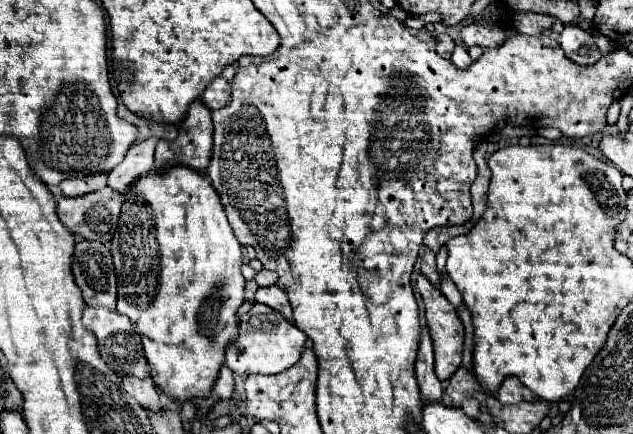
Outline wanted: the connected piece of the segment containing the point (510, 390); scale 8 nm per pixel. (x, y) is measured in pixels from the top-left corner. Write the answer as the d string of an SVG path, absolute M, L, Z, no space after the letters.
M513 377L513 379L503 381L503 385L497 391L497 399L505 405L515 405L521 401L537 401L539 397L533 395L517 377Z

